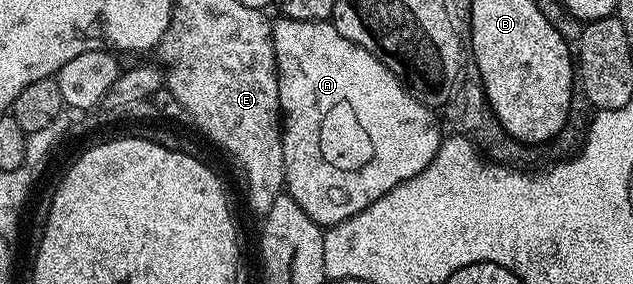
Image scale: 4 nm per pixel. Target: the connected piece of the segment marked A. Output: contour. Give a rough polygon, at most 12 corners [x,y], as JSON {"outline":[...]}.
{"outline":[[332,21],[273,22],[285,190],[338,226],[442,123]]}

